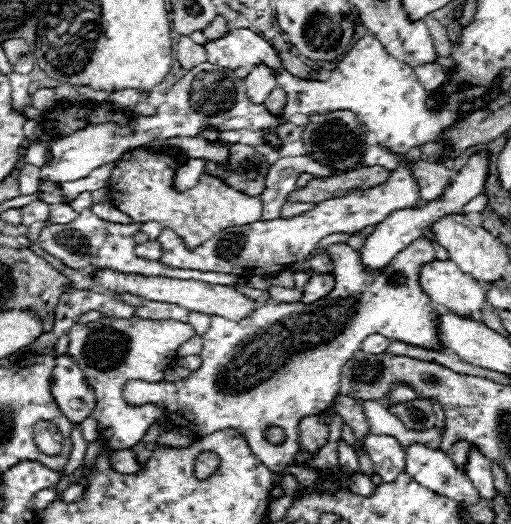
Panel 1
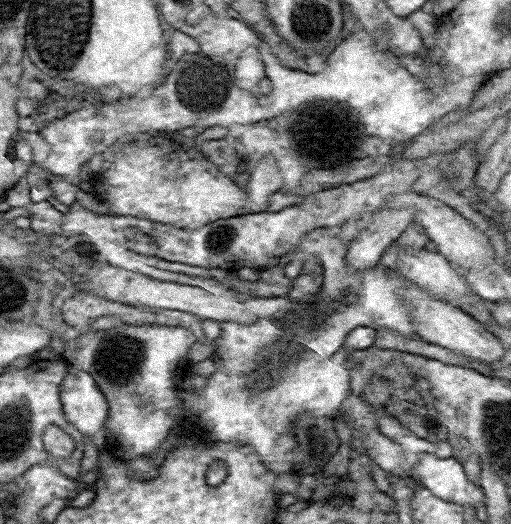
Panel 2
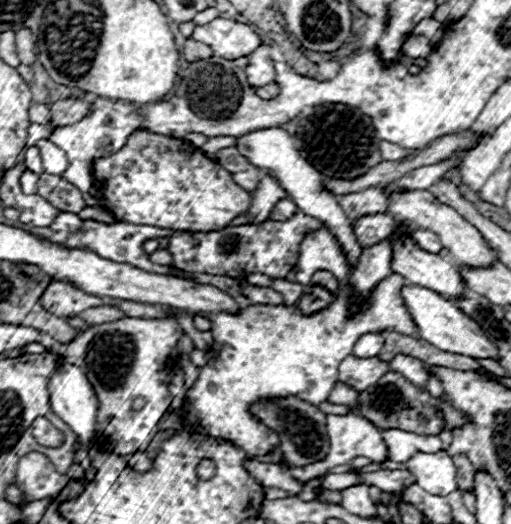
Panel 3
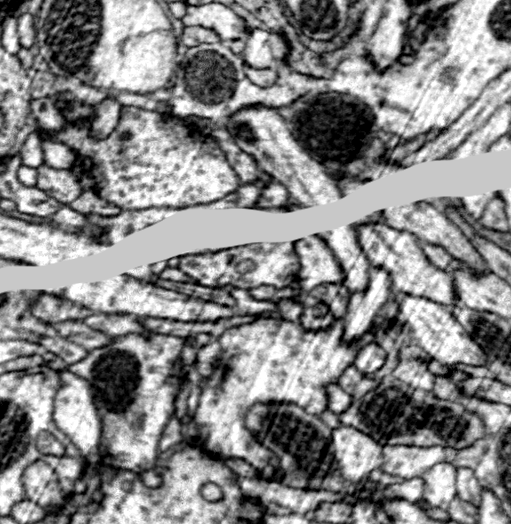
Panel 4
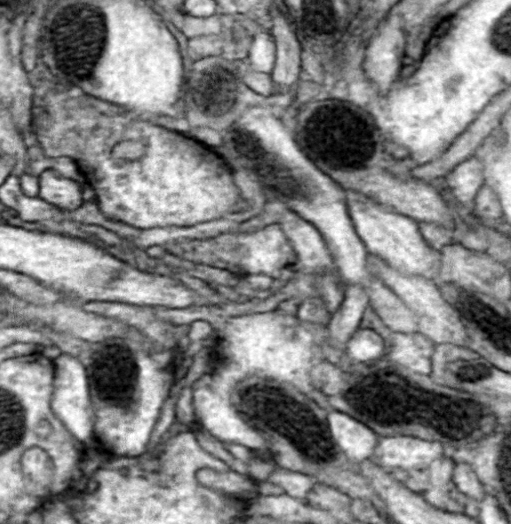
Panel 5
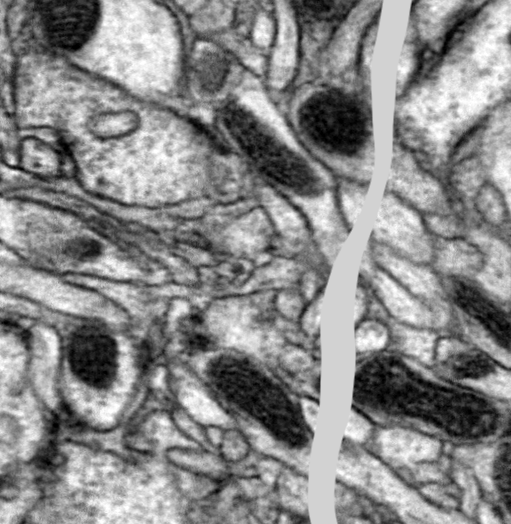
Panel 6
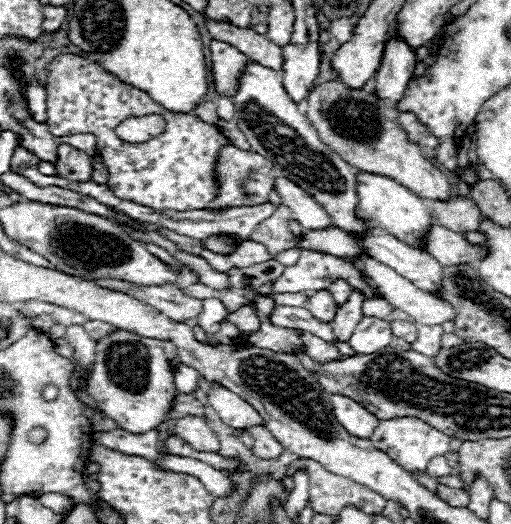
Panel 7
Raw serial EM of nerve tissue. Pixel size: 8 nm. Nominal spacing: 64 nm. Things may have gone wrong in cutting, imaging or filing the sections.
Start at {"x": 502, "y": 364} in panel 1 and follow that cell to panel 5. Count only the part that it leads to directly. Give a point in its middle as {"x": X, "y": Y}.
{"x": 441, "y": 323}

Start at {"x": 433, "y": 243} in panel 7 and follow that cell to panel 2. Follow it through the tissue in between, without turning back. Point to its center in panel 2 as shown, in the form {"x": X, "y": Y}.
{"x": 498, "y": 283}

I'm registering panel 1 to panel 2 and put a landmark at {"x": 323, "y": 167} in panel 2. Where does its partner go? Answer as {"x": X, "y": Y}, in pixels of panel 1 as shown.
{"x": 333, "y": 174}

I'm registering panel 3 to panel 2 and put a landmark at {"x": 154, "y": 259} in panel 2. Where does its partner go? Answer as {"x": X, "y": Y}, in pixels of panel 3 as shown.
{"x": 164, "y": 266}

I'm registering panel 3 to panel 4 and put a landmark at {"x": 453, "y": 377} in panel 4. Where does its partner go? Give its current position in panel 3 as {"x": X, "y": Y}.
{"x": 449, "y": 363}

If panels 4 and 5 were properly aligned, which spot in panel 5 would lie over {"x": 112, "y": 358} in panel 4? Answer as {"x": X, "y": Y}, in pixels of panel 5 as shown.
{"x": 108, "y": 345}

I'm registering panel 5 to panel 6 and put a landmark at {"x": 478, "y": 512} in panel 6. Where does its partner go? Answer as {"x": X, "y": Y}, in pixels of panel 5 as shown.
{"x": 483, "y": 516}

